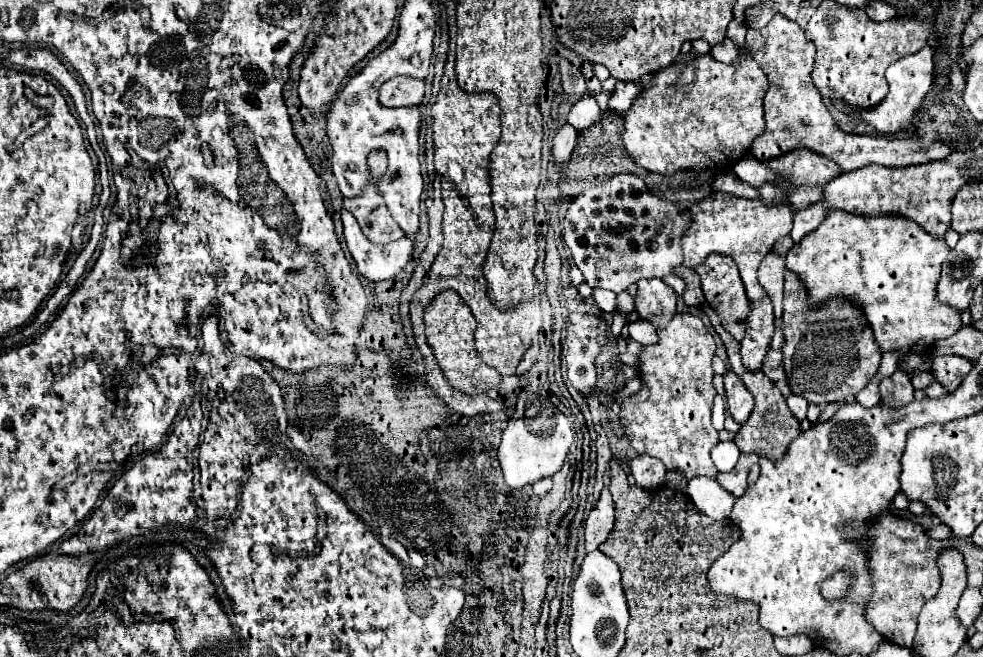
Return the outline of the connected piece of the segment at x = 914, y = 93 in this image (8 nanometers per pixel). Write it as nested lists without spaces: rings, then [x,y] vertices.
[[[925,45],[921,51],[907,55],[905,59],[899,59],[897,63],[889,65],[887,69],[887,83],[889,83],[889,93],[887,99],[881,101],[873,111],[863,111],[857,121],[865,121],[869,125],[873,125],[877,131],[881,133],[897,133],[903,125],[911,123],[913,113],[921,107],[923,97],[927,95],[927,91],[931,89],[933,84],[933,50],[929,45]]]

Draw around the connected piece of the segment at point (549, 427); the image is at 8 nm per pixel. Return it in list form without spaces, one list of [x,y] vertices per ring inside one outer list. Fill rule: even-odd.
[[[523,391],[517,399],[515,415],[507,421],[503,439],[499,445],[499,463],[505,475],[505,481],[511,489],[523,489],[539,479],[551,477],[561,471],[569,447],[573,443],[573,431],[567,417],[555,409],[545,397],[531,391]]]

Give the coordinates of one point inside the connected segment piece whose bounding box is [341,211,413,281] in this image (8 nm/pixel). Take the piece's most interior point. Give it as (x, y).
(376, 262)

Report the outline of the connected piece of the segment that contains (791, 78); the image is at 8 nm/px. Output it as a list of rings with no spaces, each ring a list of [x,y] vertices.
[[[775,15],[767,27],[749,29],[747,31],[747,51],[759,63],[763,73],[769,79],[769,89],[765,93],[765,135],[753,141],[751,151],[755,151],[757,159],[775,159],[785,155],[787,151],[807,147],[817,151],[835,163],[841,163],[843,171],[853,171],[857,167],[865,167],[869,163],[879,163],[885,167],[907,167],[927,163],[929,159],[943,159],[949,155],[949,147],[945,143],[933,143],[933,147],[925,151],[917,151],[917,147],[907,139],[889,139],[889,137],[871,137],[871,135],[849,135],[843,133],[827,107],[821,103],[821,95],[811,81],[815,47],[805,37],[803,29],[785,19],[783,15]]]

